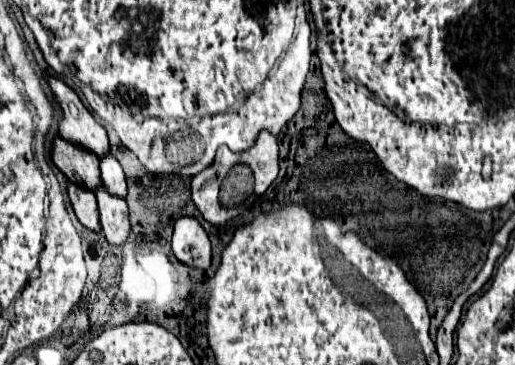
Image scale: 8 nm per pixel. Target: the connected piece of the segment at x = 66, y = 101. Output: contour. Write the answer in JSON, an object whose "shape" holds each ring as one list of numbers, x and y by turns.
{"shape":[[48,77,48,85,54,93,56,103,62,109,62,119,58,123,58,131,62,139,70,139,72,143,102,155,108,151,108,135,106,129,92,117,92,113,84,107,80,97,58,77]]}

